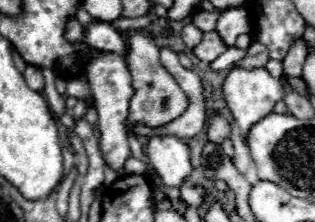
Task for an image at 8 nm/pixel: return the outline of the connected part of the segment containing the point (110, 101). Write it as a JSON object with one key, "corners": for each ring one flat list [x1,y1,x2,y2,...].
{"corners":[[104,53,104,55,92,57,84,65,84,75,86,75,86,79,92,87,96,111,98,111,98,117,100,117,100,133,102,133,100,149,102,149,104,161,112,169,116,169,120,175,124,175,124,161,130,157,130,147,128,147,128,139,126,139,126,129,124,129,124,125,120,125,120,121,126,119,128,101,134,95,132,75,128,75,128,67,124,67,124,59,116,53]]}

